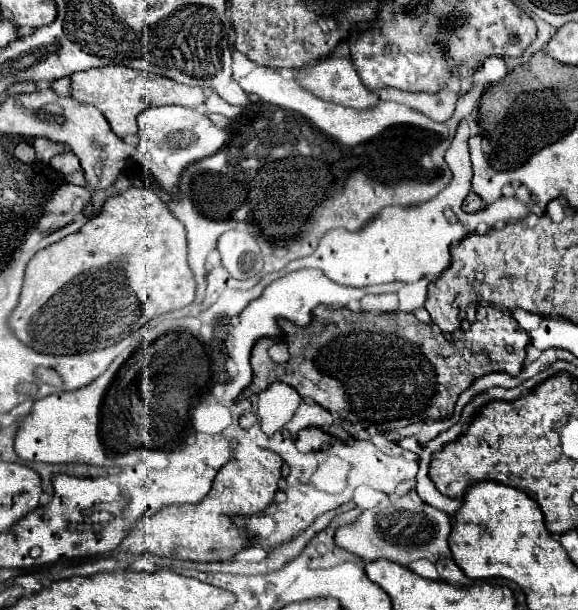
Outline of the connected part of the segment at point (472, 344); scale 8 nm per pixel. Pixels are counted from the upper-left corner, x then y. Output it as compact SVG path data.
M489 303L477 307L477 321L457 335L437 335L433 325L421 323L413 313L365 313L351 309L333 309L329 305L319 305L313 311L313 321L307 327L297 327L291 321L281 319L281 329L285 331L285 345L289 349L289 363L273 363L269 359L269 347L277 343L275 339L257 341L251 367L253 381L247 387L249 393L259 393L275 381L287 383L299 391L305 401L315 401L317 405L329 409L341 419L361 423L363 429L375 429L381 433L401 429L409 423L437 421L453 415L457 397L471 387L471 383L487 373L503 371L509 375L519 375L525 363L525 349L529 345L529 335L513 319L509 311L495 309Z

